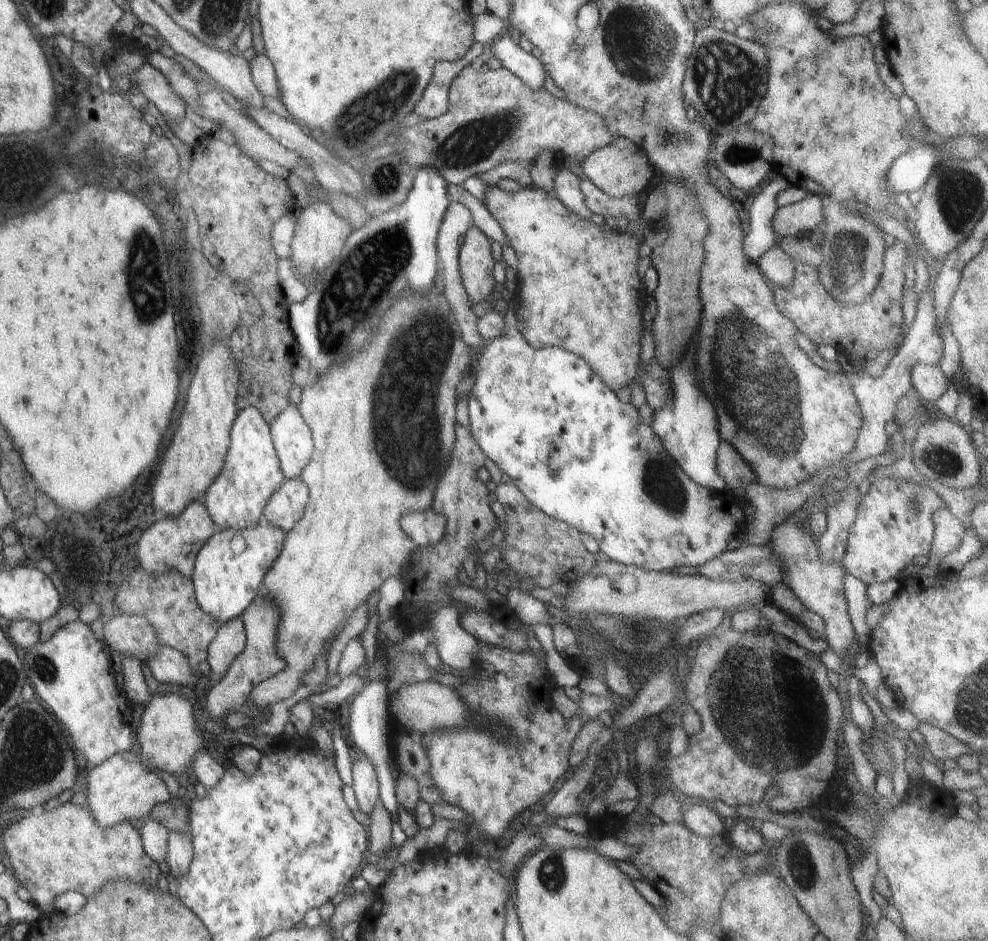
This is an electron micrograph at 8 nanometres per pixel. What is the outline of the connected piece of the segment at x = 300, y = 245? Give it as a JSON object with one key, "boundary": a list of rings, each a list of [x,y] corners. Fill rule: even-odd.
{"boundary":[[[312,202],[310,206],[304,208],[297,218],[297,225],[291,240],[291,257],[289,258],[297,278],[310,276],[314,270],[316,272],[324,270],[338,256],[344,246],[344,241],[352,231],[351,224],[338,216],[328,202]]]}

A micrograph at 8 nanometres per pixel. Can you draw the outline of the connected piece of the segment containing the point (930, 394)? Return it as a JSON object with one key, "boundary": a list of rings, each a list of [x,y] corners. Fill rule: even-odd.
{"boundary":[[[916,363],[909,371],[912,386],[917,390],[918,396],[932,404],[946,392],[950,383],[940,366]]]}

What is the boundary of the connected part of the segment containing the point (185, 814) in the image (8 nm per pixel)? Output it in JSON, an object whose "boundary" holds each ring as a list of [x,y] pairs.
{"boundary":[[[176,796],[154,807],[149,818],[175,833],[184,833],[190,828],[190,809]]]}

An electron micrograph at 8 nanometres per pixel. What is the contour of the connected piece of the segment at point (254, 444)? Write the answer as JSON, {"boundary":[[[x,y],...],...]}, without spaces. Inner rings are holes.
{"boundary":[[[256,407],[239,411],[230,434],[230,446],[222,472],[207,488],[202,500],[210,518],[222,531],[258,526],[266,503],[285,481],[269,424]]]}

